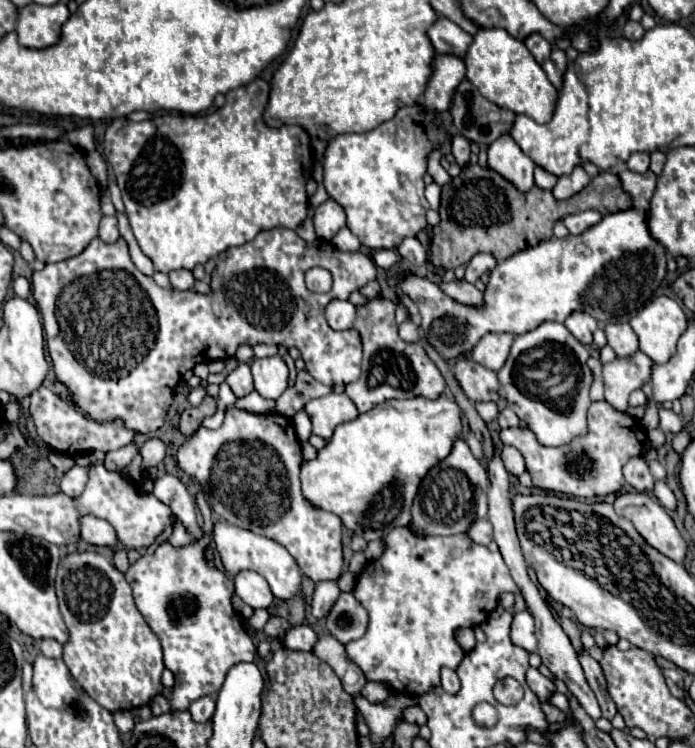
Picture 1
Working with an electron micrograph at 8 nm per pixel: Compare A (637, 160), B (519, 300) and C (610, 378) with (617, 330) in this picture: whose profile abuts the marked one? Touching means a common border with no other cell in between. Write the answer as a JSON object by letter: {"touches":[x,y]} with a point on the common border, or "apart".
{"A":"apart","B":{"touches":[612,320]},"C":{"touches":[628,355]}}

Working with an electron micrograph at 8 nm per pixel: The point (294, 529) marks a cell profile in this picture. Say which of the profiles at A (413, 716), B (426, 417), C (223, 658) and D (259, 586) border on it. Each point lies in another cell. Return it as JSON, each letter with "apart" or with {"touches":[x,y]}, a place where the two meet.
{"A":"apart","B":{"touches":[311,502]},"C":{"touches":[208,501]},"D":"apart"}

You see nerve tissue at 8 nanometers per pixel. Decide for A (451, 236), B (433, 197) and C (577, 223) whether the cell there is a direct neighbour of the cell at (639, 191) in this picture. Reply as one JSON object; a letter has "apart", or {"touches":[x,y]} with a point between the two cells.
{"A":{"touches":[624,189]},"B":"apart","C":"apart"}

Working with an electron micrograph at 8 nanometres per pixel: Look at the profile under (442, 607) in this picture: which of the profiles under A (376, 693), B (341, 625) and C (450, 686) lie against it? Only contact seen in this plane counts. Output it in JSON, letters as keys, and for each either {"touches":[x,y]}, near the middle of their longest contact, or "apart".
{"A":{"touches":[383,683]},"B":{"touches":[367,620]},"C":{"touches":[442,668]}}

